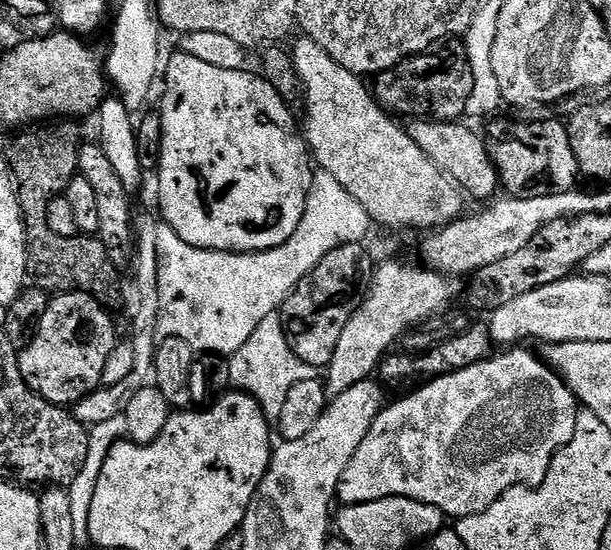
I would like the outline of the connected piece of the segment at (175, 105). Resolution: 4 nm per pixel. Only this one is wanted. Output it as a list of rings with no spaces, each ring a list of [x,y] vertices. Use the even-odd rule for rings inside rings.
[[[176,53],[171,60],[166,60],[165,75],[167,84],[163,87],[163,112],[159,119],[163,122],[163,140],[159,143],[159,207],[163,210],[161,219],[168,227],[172,227],[185,241],[194,247],[206,251],[234,251],[236,253],[254,253],[268,251],[293,237],[297,225],[301,225],[301,217],[305,213],[305,205],[309,197],[311,180],[313,178],[313,159],[309,154],[307,140],[295,128],[295,119],[291,116],[292,108],[269,85],[262,74],[250,75],[250,70],[234,71],[233,69],[217,69],[217,65],[208,65],[206,61],[197,61],[197,57],[189,57]]]

